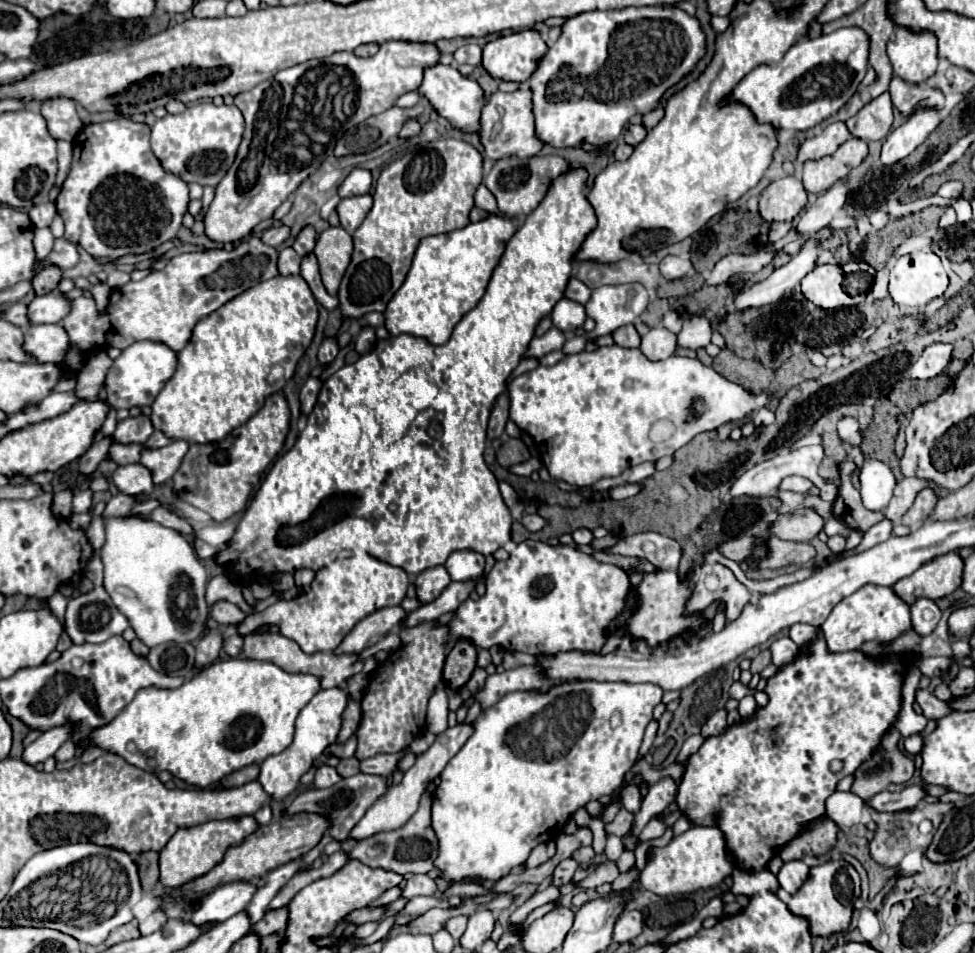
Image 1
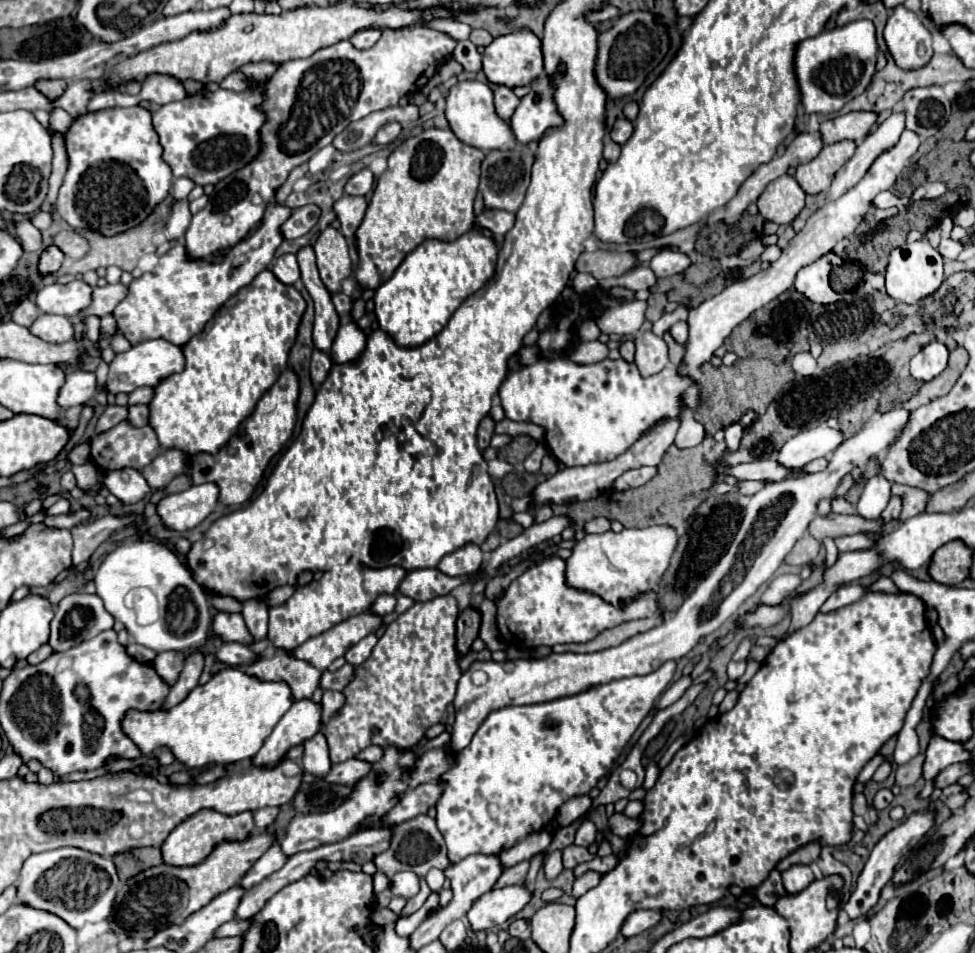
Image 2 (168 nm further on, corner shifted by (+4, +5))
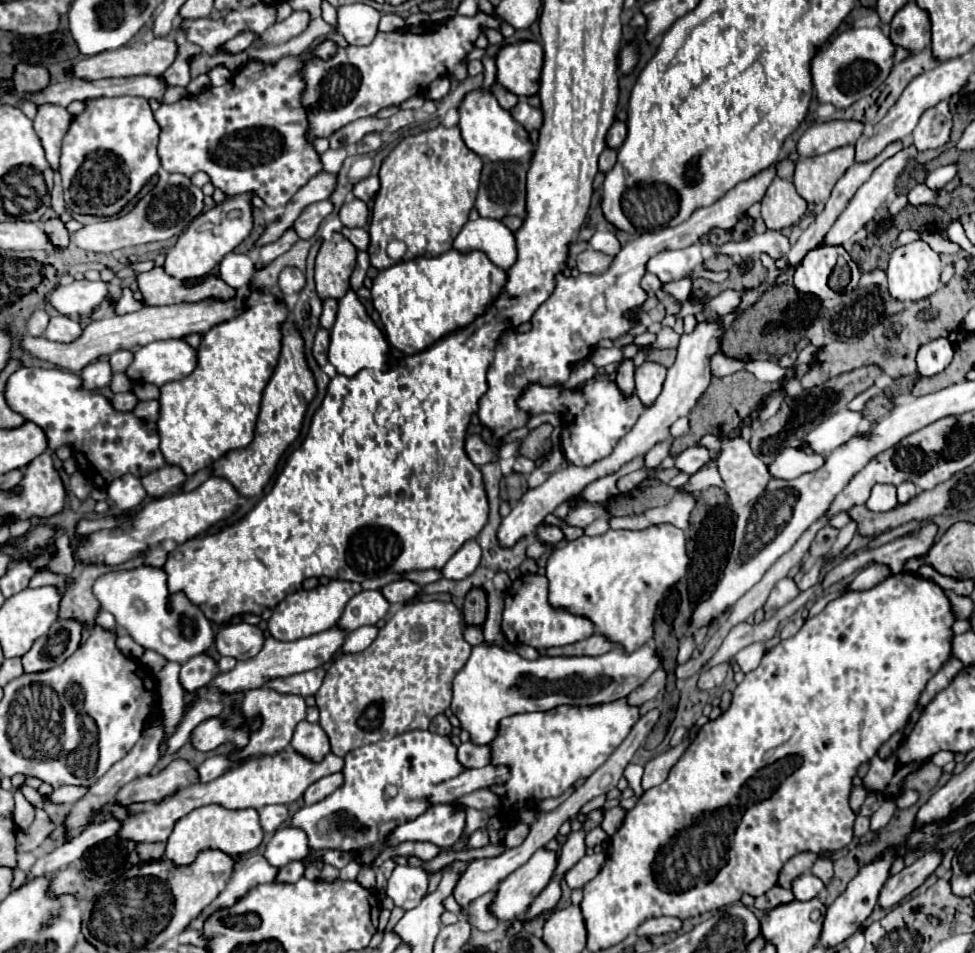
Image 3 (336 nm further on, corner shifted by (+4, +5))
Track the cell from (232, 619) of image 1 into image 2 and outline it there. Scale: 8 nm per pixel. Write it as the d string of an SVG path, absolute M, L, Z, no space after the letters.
M217 612L213 618L213 632L219 634L225 642L229 640L237 640L241 644L253 642L241 612Z

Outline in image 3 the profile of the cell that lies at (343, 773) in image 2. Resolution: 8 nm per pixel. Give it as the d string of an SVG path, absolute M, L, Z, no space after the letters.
M329 774L321 780L317 780L315 784L311 784L305 794L303 794L303 800L305 800L305 806L311 806L311 804L317 804L321 802L323 798L327 798L331 792L335 792L337 788L341 786L341 774Z

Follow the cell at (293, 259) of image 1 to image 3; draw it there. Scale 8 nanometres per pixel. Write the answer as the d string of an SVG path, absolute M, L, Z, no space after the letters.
M285 268L279 276L279 288L281 292L291 298L295 294L299 294L299 290L305 286L305 274L297 268Z

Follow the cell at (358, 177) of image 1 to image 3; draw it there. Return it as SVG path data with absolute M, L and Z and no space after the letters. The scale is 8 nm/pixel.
M369 176L369 178L361 180L359 184L355 184L355 188L353 188L353 194L363 202L373 200L377 192L379 192L379 178L377 176Z

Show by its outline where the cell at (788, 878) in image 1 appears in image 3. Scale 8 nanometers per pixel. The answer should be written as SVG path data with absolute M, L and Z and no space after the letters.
M801 874L793 880L793 894L797 900L811 900L819 896L823 890L823 882L813 874Z

